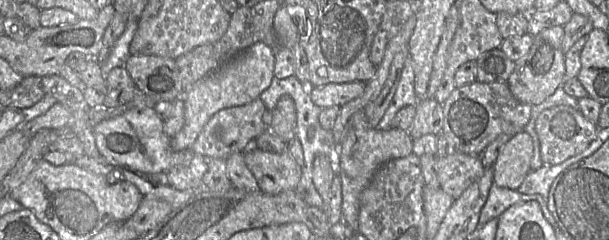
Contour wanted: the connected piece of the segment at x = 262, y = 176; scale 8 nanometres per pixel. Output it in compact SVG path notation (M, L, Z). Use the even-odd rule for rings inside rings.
M254 147L243 152L246 165L255 177L260 191L274 195L295 190L299 184L302 167L288 150L273 153Z

